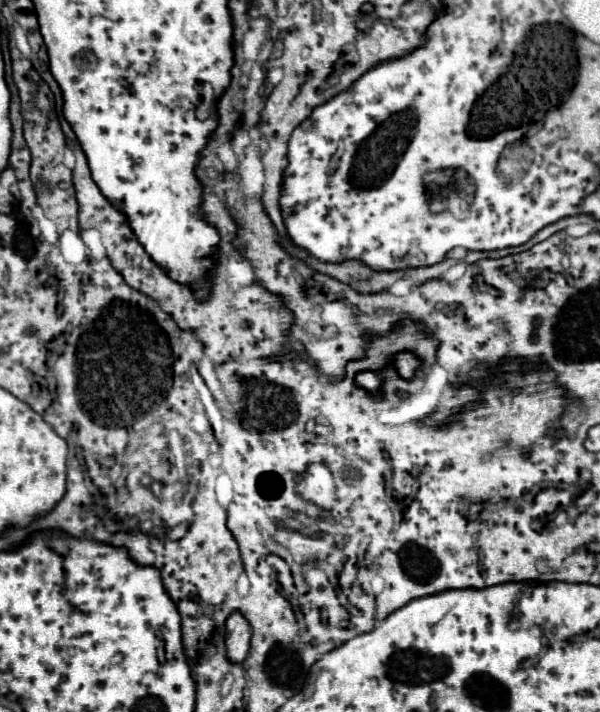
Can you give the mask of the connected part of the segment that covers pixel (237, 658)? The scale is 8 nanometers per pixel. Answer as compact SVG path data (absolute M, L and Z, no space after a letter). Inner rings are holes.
M232 613L226 621L226 657L232 663L242 663L250 649L250 625L240 613Z

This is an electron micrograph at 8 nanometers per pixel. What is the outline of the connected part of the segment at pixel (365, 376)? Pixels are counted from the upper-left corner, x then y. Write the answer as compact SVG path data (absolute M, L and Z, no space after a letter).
M358 373L358 377L356 377L356 381L358 381L358 385L360 387L364 387L364 389L368 389L368 391L372 391L372 393L378 393L378 389L380 389L380 377L376 375L376 373Z

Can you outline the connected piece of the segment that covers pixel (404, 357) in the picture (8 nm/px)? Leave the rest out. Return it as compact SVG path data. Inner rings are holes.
M400 353L400 355L396 355L396 359L394 359L394 367L398 369L398 373L400 373L402 377L410 379L410 377L414 375L414 371L418 369L418 359L416 359L414 355L410 355L410 353Z

